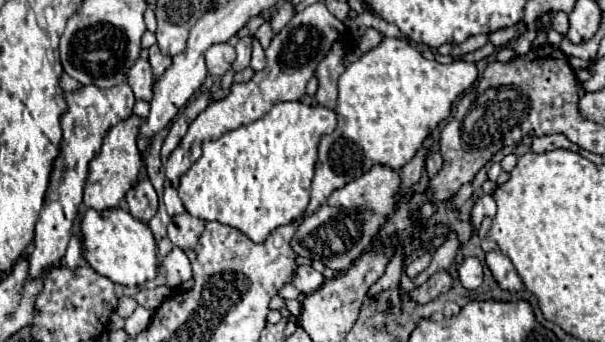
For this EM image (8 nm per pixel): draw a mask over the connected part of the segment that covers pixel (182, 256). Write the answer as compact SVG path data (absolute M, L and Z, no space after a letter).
M174 247L160 263L160 269L166 277L166 285L170 289L174 287L180 287L182 283L190 281L192 279L192 269L190 269L190 261L186 257L186 253L178 247Z

